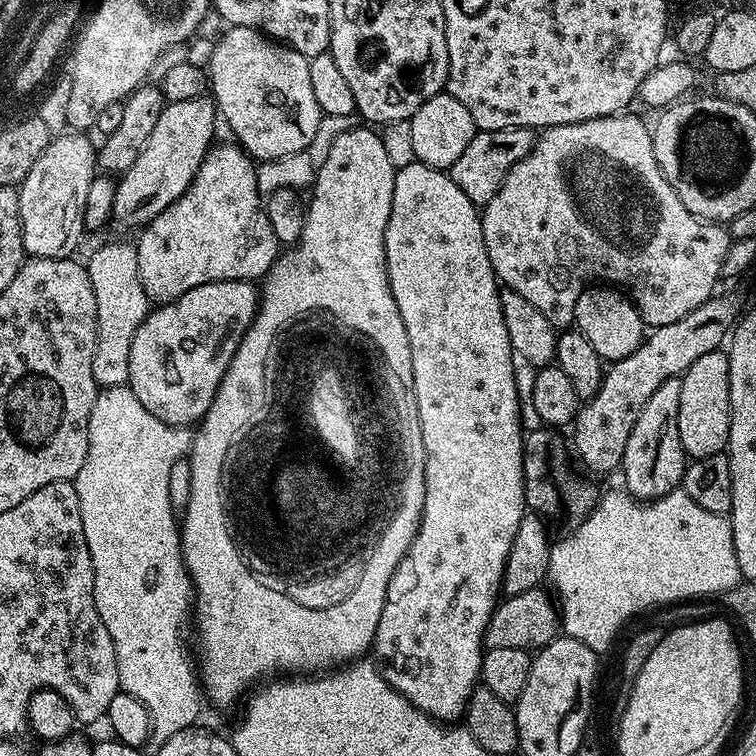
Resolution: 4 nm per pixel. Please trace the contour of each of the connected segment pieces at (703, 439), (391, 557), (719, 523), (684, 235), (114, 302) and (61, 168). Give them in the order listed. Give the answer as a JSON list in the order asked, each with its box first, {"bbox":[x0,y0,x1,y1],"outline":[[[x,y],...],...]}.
[{"bbox":[678,350,730,460],"outline":[[[717,350],[702,354],[679,377],[681,394],[678,407],[678,436],[686,457],[697,460],[724,452],[730,438],[730,362],[728,353]]]},{"bbox":[178,126,424,708],"outline":[[[357,126],[346,130],[346,134],[338,134],[338,138],[334,138],[334,146],[330,146],[330,154],[326,154],[326,162],[315,169],[315,180],[310,187],[312,201],[309,204],[307,201],[306,204],[302,234],[295,244],[281,251],[267,276],[263,277],[258,288],[256,316],[246,330],[214,394],[214,402],[210,402],[210,410],[206,410],[204,419],[199,421],[192,438],[186,468],[193,477],[193,486],[186,493],[188,505],[184,508],[184,520],[182,516],[178,524],[180,549],[194,589],[194,628],[196,624],[196,632],[200,635],[198,675],[202,692],[220,708],[228,708],[240,695],[243,697],[257,683],[255,680],[259,676],[272,678],[277,674],[320,674],[333,666],[363,657],[367,653],[364,651],[367,648],[369,651],[376,639],[378,618],[382,618],[382,606],[388,600],[388,583],[392,571],[400,565],[401,558],[408,552],[416,531],[420,529],[420,515],[424,509],[424,485],[416,482],[412,487],[409,508],[400,512],[396,523],[389,528],[389,537],[385,537],[380,548],[376,549],[376,555],[372,556],[371,564],[367,566],[365,578],[357,582],[354,594],[350,594],[346,602],[338,602],[335,608],[304,608],[294,598],[278,594],[278,590],[270,590],[270,586],[262,583],[249,570],[244,555],[240,553],[237,537],[231,536],[228,527],[225,527],[223,494],[220,492],[220,460],[224,460],[224,448],[228,448],[232,432],[236,432],[236,428],[240,428],[240,424],[244,424],[244,420],[252,416],[252,408],[260,404],[260,392],[264,392],[264,367],[260,364],[265,361],[266,346],[275,343],[276,328],[289,316],[295,316],[300,309],[314,306],[329,309],[335,316],[347,320],[348,324],[368,332],[368,335],[384,344],[384,352],[388,352],[388,360],[392,360],[396,376],[401,376],[401,380],[412,377],[410,338],[406,338],[406,326],[402,322],[402,314],[398,314],[398,302],[394,302],[394,294],[390,290],[384,249],[397,165],[392,164],[392,156],[388,153],[383,138],[376,132],[379,131],[368,126]]]},{"bbox":[547,490,742,654],"outline":[[[682,490],[671,492],[665,496],[659,496],[657,500],[649,500],[647,502],[637,500],[636,497],[628,495],[627,491],[619,491],[608,492],[605,496],[603,493],[597,499],[592,513],[582,522],[582,526],[578,526],[570,535],[557,539],[558,542],[555,541],[552,544],[552,553],[548,563],[547,579],[550,581],[550,584],[552,580],[557,594],[560,595],[560,600],[558,598],[558,620],[562,625],[563,635],[574,638],[586,646],[590,646],[590,650],[597,654],[603,654],[615,642],[616,631],[635,612],[640,612],[643,608],[652,608],[655,604],[672,604],[675,600],[692,600],[695,596],[712,596],[715,592],[724,594],[727,593],[729,588],[735,588],[742,580],[738,558],[734,554],[732,525],[728,516],[710,514],[710,510],[702,510],[702,506],[698,506],[698,502],[694,502],[694,498],[690,498],[690,494],[686,494]]]},{"bbox":[480,115,733,330],"outline":[[[628,115],[594,118],[586,122],[574,122],[543,129],[535,137],[532,149],[514,165],[510,174],[506,174],[498,194],[494,194],[494,198],[490,198],[490,202],[483,205],[482,208],[480,217],[482,234],[486,238],[486,250],[490,254],[490,262],[496,271],[497,281],[503,287],[522,294],[539,313],[549,319],[557,330],[567,329],[575,321],[575,304],[578,302],[579,296],[586,288],[597,282],[607,282],[609,285],[619,286],[628,299],[635,304],[643,323],[652,328],[661,328],[670,322],[678,322],[678,318],[686,318],[686,314],[698,310],[698,306],[702,306],[702,302],[706,302],[714,295],[717,291],[716,283],[721,283],[722,280],[720,271],[726,262],[726,254],[733,241],[729,229],[720,222],[705,222],[700,217],[690,214],[690,210],[686,210],[686,206],[682,206],[682,198],[678,198],[678,194],[674,194],[674,186],[670,186],[670,182],[666,182],[666,178],[658,166],[658,158],[654,158],[654,146],[649,125],[644,125],[636,116]]]},{"bbox":[86,244,150,388],"outline":[[[104,244],[89,260],[86,267],[90,274],[90,286],[94,286],[96,303],[96,349],[94,350],[94,382],[100,388],[128,383],[130,374],[130,346],[134,346],[134,334],[146,319],[150,305],[146,290],[142,290],[142,278],[138,274],[138,254],[129,244]]]},{"bbox":[18,130,98,258],"outline":[[[80,130],[65,131],[65,136],[49,139],[44,153],[34,162],[30,174],[18,186],[20,193],[20,221],[22,222],[22,242],[24,251],[29,257],[38,258],[68,258],[80,244],[80,239],[86,236],[84,215],[86,214],[86,197],[90,190],[90,182],[98,174],[96,167],[97,145],[87,140]]]}]

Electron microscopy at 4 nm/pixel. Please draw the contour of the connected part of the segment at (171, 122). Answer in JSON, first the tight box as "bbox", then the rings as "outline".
{"bbox":[112,95,218,226],"outline":[[[207,95],[190,98],[186,102],[165,103],[150,139],[146,146],[142,146],[142,154],[138,154],[134,166],[116,180],[112,220],[137,226],[149,224],[184,195],[198,174],[208,149],[213,147],[216,120],[218,124],[218,109]]]}

